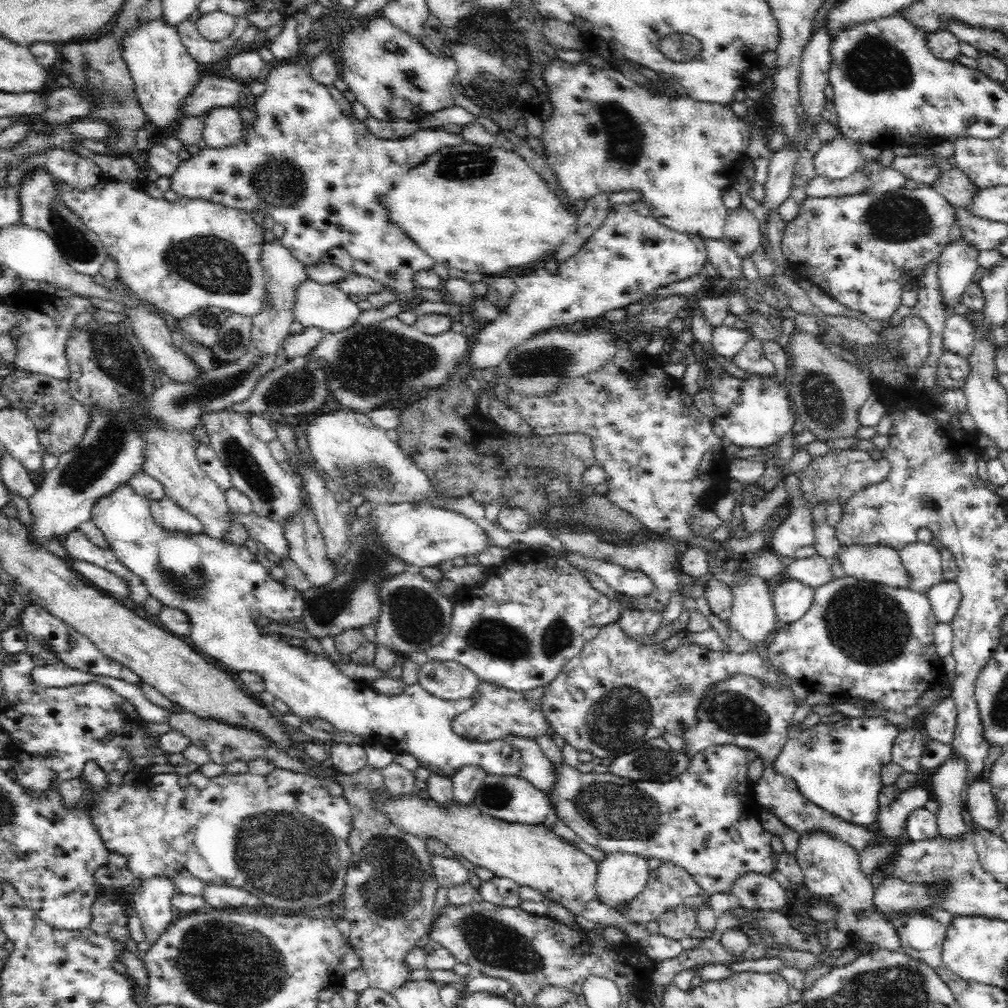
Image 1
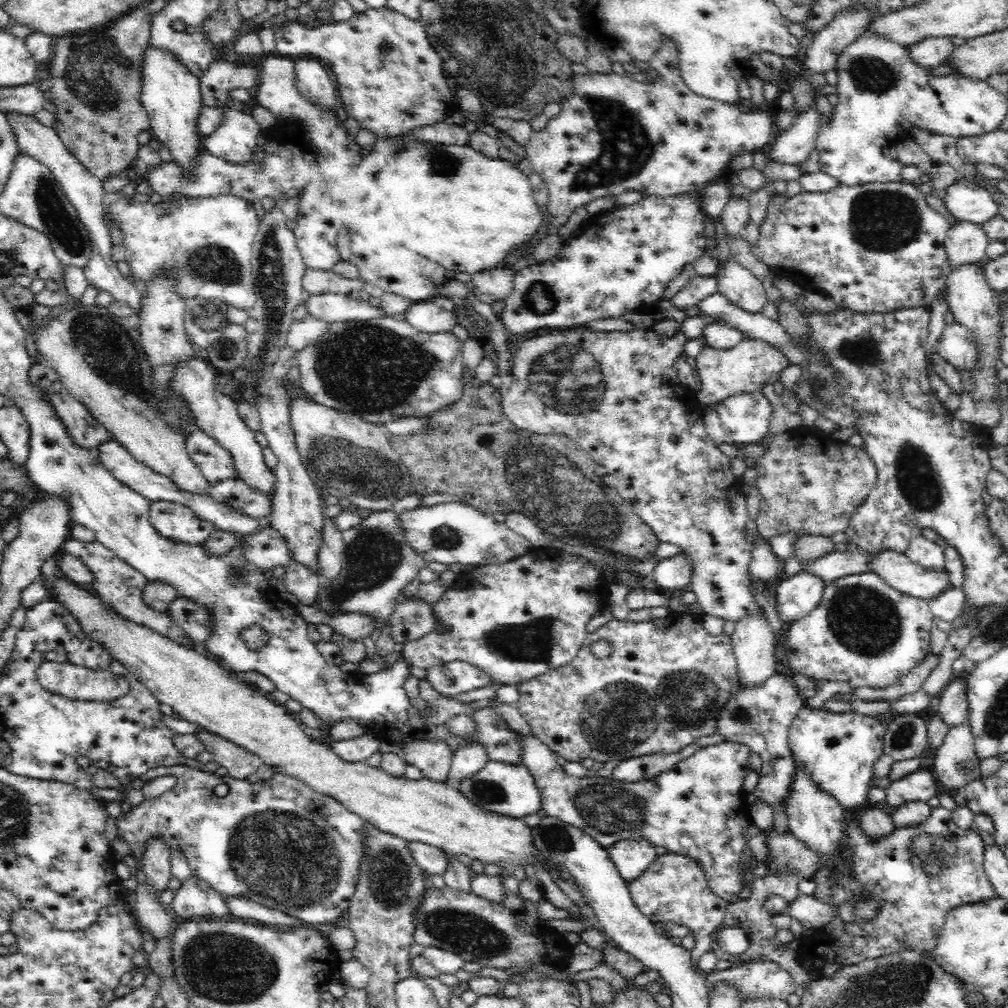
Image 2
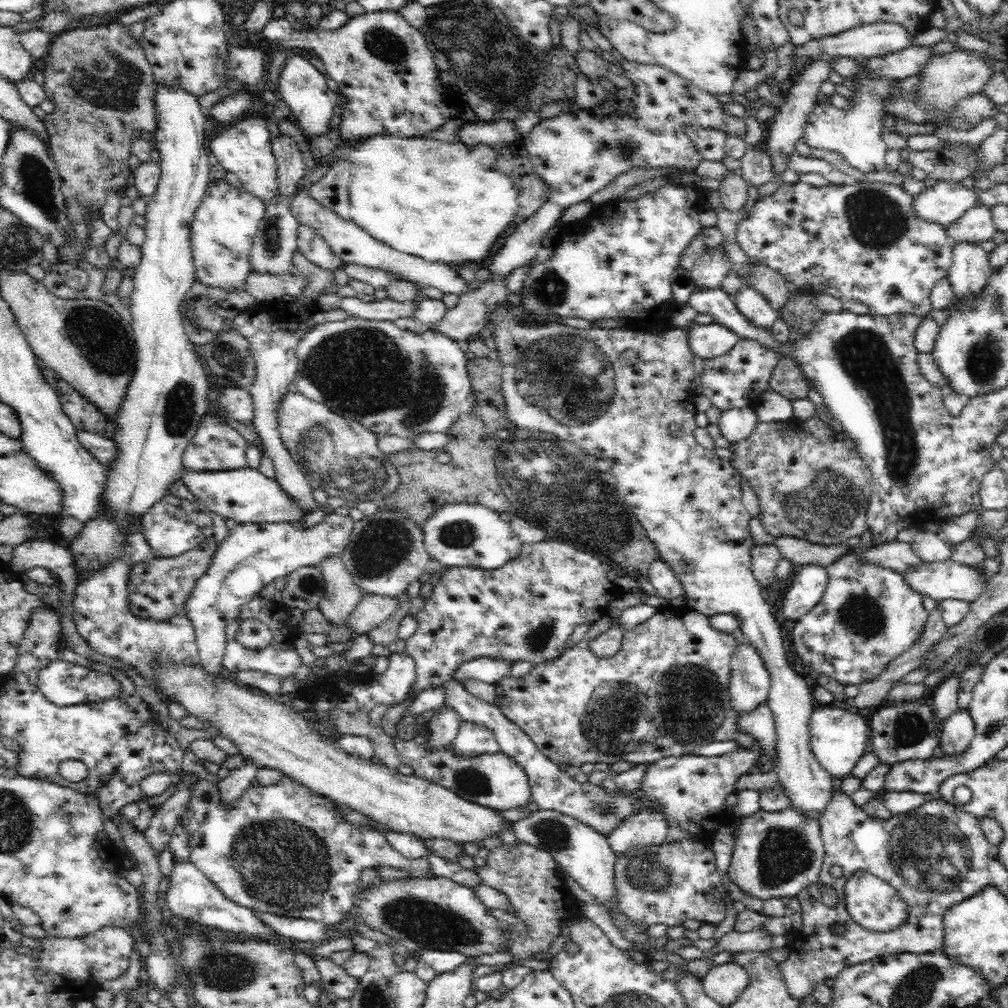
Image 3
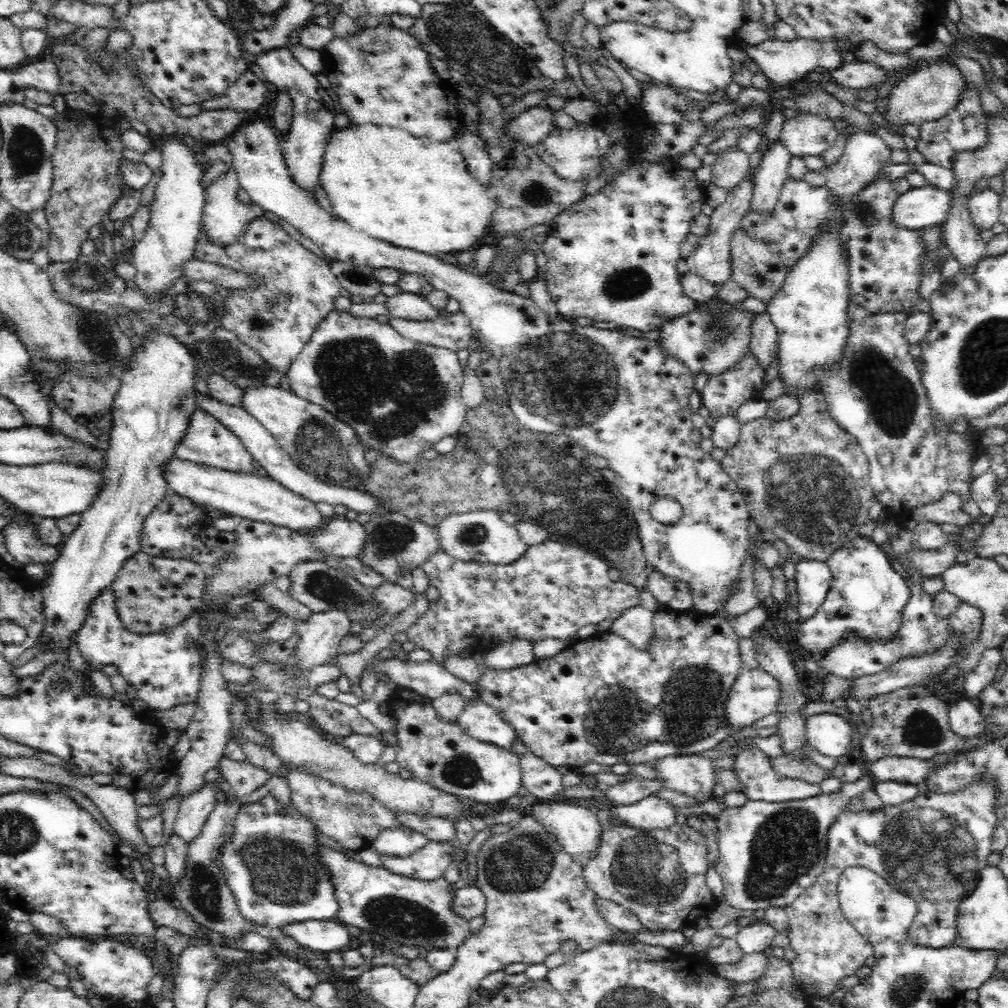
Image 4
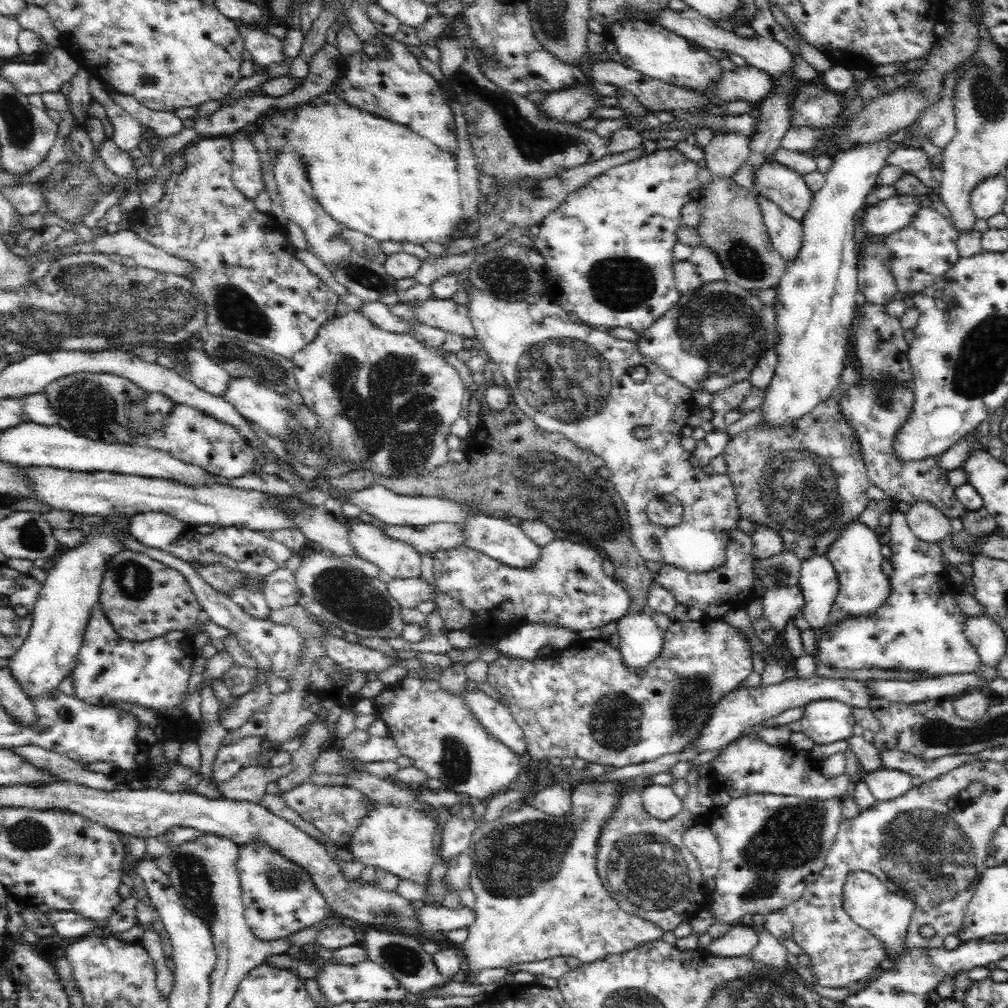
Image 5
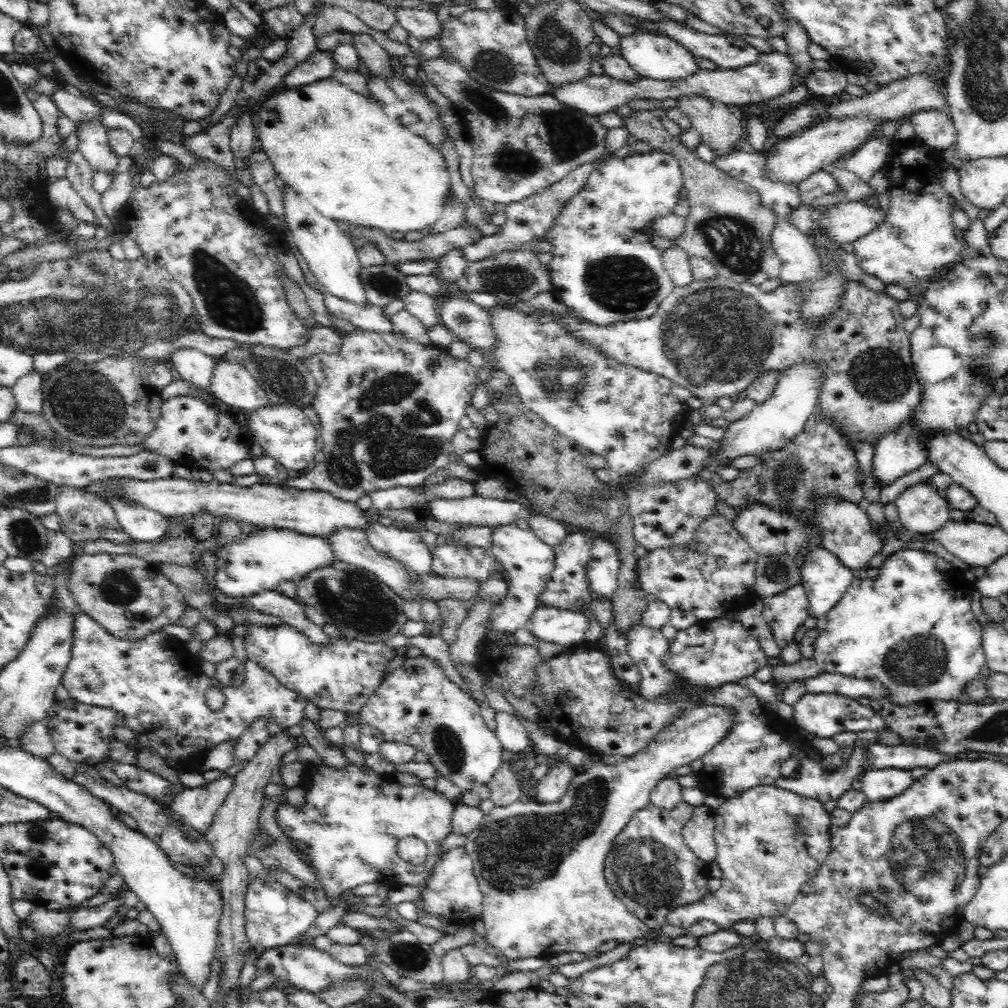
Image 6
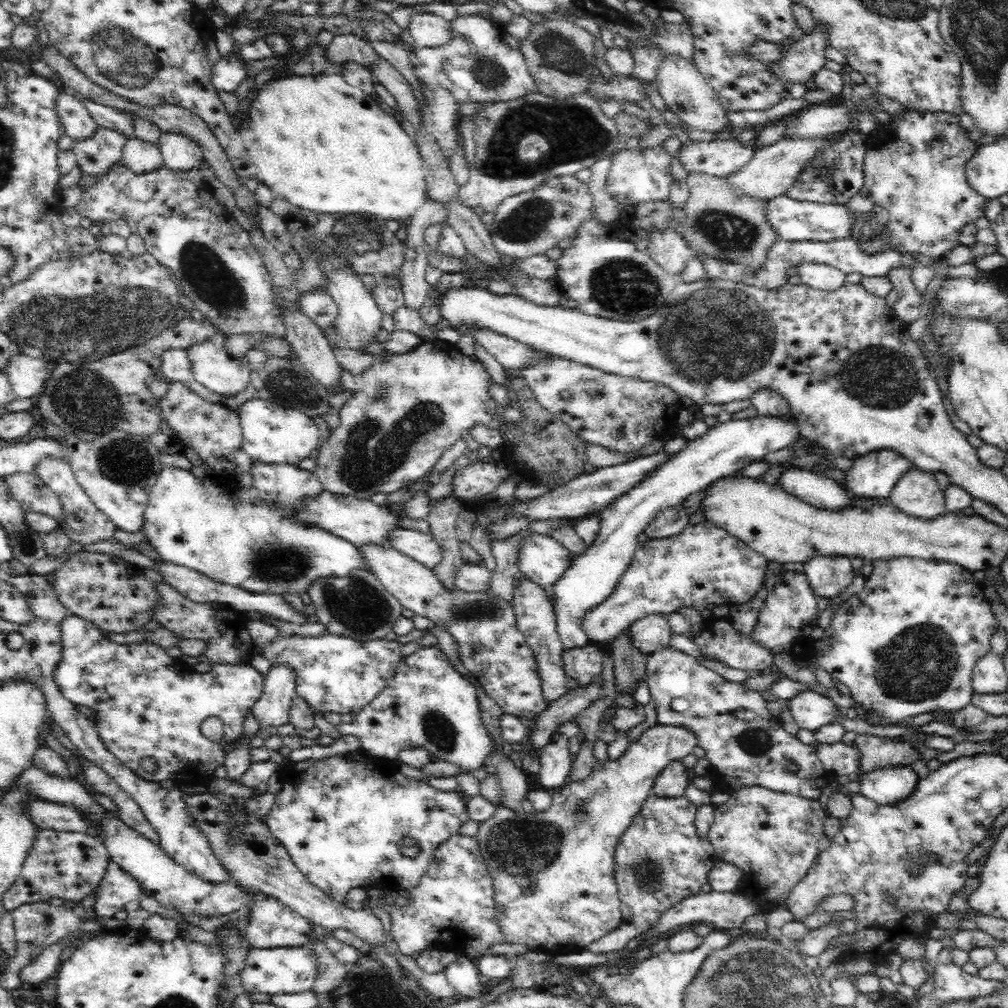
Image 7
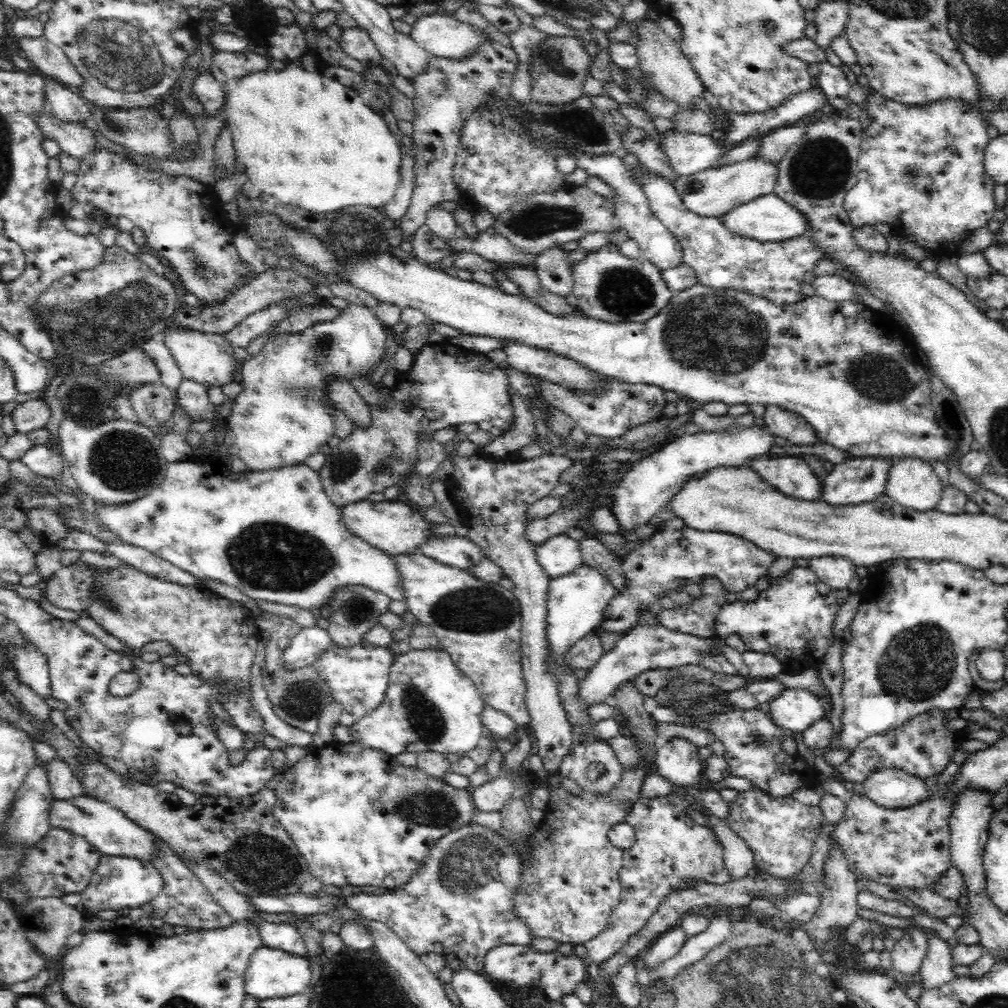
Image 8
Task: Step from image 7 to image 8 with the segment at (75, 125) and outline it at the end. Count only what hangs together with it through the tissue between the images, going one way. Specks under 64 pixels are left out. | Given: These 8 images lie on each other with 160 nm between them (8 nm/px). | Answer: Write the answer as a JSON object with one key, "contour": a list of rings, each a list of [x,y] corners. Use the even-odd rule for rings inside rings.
{"contour":[[[43,75],[45,82],[45,97],[50,103],[52,114],[62,122],[78,123],[86,118],[91,118],[92,108],[86,100],[83,100],[79,94],[67,85],[58,83],[52,77]]]}

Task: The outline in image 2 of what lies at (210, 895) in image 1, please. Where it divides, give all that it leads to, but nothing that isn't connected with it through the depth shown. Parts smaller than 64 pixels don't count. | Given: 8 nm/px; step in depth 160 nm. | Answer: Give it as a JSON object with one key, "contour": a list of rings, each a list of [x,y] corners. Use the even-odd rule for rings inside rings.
{"contour":[[[221,895],[221,899],[226,903],[227,912],[231,916],[243,920],[258,921],[259,924],[276,926],[298,926],[303,924],[298,918],[286,916],[280,910],[276,910],[260,902],[240,895]]]}

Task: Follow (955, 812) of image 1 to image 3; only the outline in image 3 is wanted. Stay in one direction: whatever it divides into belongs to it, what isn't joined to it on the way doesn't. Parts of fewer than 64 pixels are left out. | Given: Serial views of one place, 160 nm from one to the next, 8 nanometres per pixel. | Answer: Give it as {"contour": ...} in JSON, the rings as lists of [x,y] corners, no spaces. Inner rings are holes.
{"contour":[[[957,710],[938,730],[936,753],[942,758],[956,758],[966,752],[975,735],[975,724],[967,710]]]}

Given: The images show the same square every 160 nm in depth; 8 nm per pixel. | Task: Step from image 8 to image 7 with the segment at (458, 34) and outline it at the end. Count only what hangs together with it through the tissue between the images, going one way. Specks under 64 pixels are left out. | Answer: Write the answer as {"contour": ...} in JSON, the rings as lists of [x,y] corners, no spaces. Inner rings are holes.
{"contour":[[[416,13],[409,22],[415,47],[434,48],[451,39],[451,22],[434,13]]]}

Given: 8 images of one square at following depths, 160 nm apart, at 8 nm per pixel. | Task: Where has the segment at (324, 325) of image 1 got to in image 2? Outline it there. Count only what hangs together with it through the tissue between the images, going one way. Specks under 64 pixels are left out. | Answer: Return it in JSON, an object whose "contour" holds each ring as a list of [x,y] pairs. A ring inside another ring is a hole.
{"contour":[[[333,292],[309,294],[305,298],[305,306],[308,316],[322,320],[328,325],[366,321],[385,316],[378,307],[370,305],[368,301]]]}

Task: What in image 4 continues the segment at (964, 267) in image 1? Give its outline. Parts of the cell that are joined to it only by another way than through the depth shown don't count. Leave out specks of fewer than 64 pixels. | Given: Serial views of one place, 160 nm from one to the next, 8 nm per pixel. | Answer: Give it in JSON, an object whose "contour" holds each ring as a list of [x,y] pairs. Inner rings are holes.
{"contour":[[[989,187],[972,194],[968,199],[970,223],[978,232],[990,230],[1000,217],[1000,197]]]}

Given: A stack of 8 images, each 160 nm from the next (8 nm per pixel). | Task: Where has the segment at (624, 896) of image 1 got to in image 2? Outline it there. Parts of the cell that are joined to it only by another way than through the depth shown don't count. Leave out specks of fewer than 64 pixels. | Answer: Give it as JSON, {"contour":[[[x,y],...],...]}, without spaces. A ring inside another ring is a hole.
{"contour":[[[645,840],[618,841],[609,846],[606,852],[626,883],[638,880],[657,858],[655,848]]]}

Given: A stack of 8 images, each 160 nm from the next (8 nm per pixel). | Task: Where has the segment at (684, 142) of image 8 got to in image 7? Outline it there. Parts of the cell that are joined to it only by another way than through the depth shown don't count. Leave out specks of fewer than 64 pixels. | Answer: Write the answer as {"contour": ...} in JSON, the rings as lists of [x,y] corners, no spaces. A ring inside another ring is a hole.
{"contour":[[[717,138],[709,142],[690,140],[680,146],[677,158],[687,174],[701,172],[724,179],[741,169],[753,154],[750,147],[744,147],[737,140]]]}

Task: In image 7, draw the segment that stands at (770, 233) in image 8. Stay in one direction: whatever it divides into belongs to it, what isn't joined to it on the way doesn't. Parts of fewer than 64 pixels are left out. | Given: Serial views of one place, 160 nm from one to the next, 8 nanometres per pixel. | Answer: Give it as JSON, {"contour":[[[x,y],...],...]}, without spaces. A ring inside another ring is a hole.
{"contour":[[[785,194],[765,202],[765,218],[767,223],[777,231],[778,238],[788,242],[804,240],[830,242],[836,238],[850,237],[854,226],[854,219],[844,205],[798,202],[791,200]]]}

